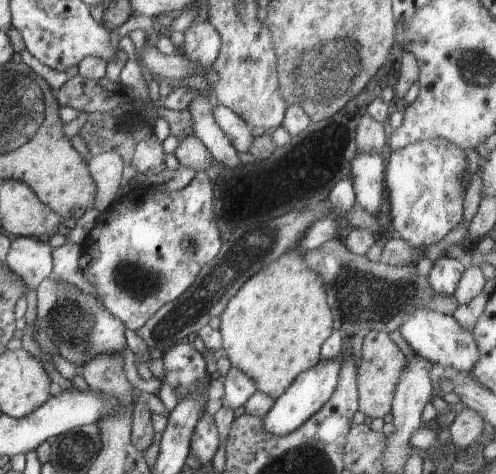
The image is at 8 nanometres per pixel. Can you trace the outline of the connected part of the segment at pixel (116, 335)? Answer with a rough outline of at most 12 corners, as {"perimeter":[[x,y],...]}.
{"perimeter":[[46,277],[35,323],[82,368],[122,354],[126,327],[76,285]]}

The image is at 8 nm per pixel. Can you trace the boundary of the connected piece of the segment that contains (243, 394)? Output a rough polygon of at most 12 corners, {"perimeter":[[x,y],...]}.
{"perimeter":[[230,367],[223,406],[235,410],[257,391],[239,368]]}

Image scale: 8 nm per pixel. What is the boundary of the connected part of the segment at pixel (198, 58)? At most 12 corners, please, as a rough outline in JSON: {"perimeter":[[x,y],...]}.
{"perimeter":[[206,19],[184,34],[183,54],[204,70],[212,68],[220,35]]}

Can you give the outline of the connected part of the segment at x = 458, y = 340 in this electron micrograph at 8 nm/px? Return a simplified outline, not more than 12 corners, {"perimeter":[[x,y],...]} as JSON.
{"perimeter":[[416,310],[399,331],[416,355],[470,373],[480,351],[453,315]]}

